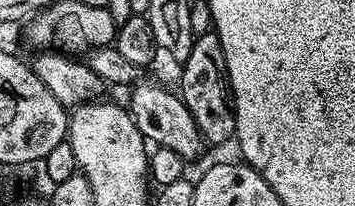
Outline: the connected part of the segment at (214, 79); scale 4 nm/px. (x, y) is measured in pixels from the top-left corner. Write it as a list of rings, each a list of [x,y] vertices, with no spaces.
[[[207,32],[194,39],[189,48],[189,56],[181,64],[183,75],[179,78],[177,93],[182,98],[189,116],[197,124],[204,143],[219,146],[222,142],[235,138],[235,108],[227,80],[225,52],[221,40],[214,32]]]

